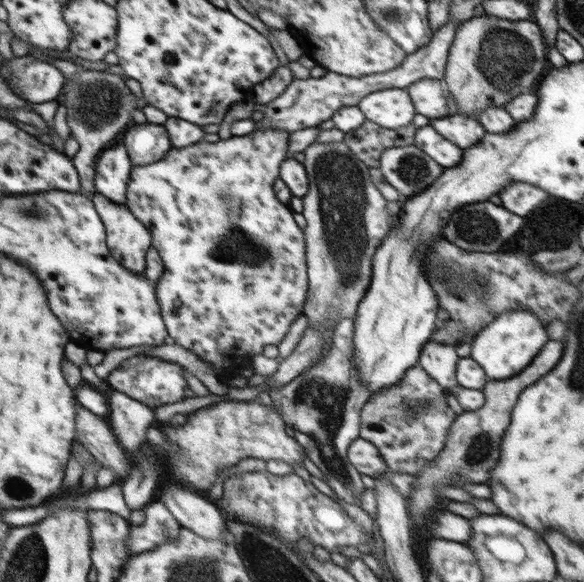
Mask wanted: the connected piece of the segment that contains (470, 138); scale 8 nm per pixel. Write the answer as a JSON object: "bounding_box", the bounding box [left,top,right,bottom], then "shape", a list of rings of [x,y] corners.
{"bounding_box":[430,114,487,149],"shape":[[[466,114],[436,118],[430,122],[430,126],[462,149],[468,149],[480,143],[487,132],[476,117]]]}

